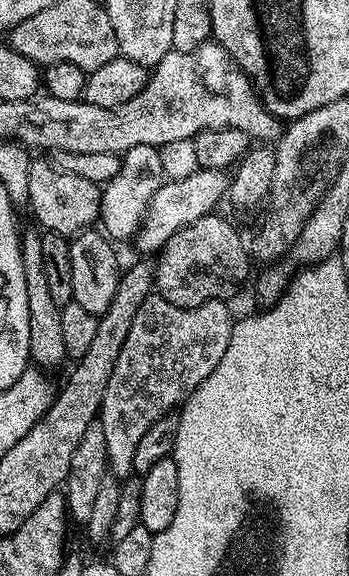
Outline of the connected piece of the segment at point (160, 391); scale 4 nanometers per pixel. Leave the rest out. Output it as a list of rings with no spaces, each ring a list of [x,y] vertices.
[[[151,295],[138,307],[106,386],[98,416],[102,435],[106,435],[111,476],[124,479],[133,472],[132,460],[138,439],[150,431],[159,417],[169,412],[168,408],[175,401],[183,402],[193,393],[206,375],[218,367],[218,359],[226,355],[234,316],[224,305],[227,304],[223,300],[207,301],[198,307],[183,309],[158,295]]]

